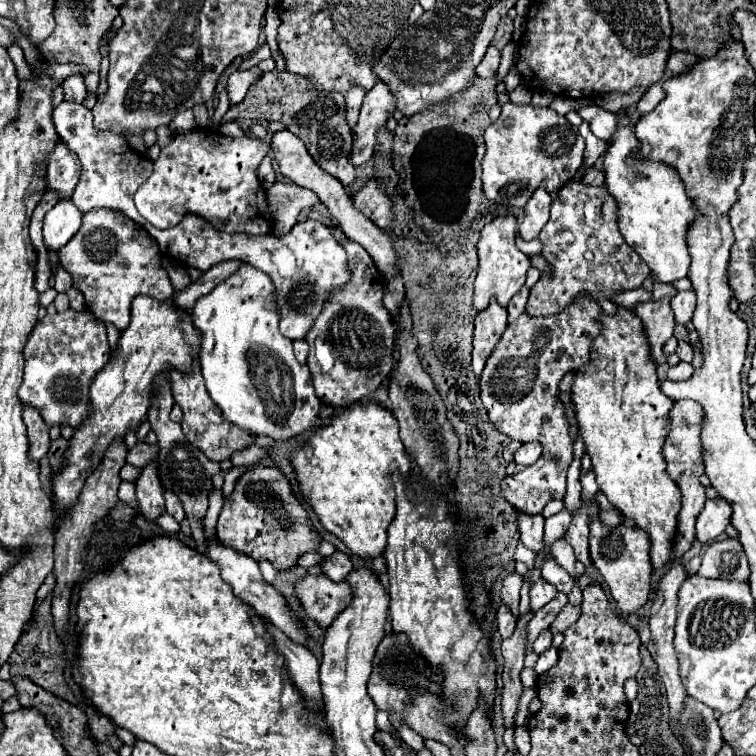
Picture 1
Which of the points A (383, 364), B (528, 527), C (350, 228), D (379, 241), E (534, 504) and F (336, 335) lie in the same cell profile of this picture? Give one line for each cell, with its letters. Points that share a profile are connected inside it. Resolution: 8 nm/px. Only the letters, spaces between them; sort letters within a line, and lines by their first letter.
A F
B
C D
E

